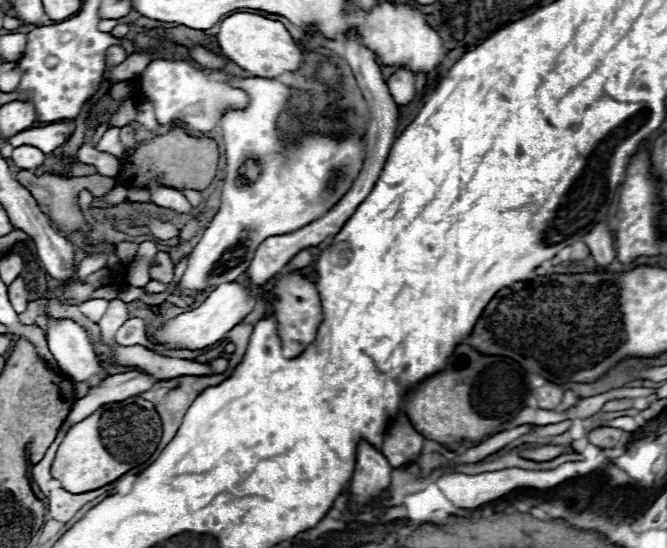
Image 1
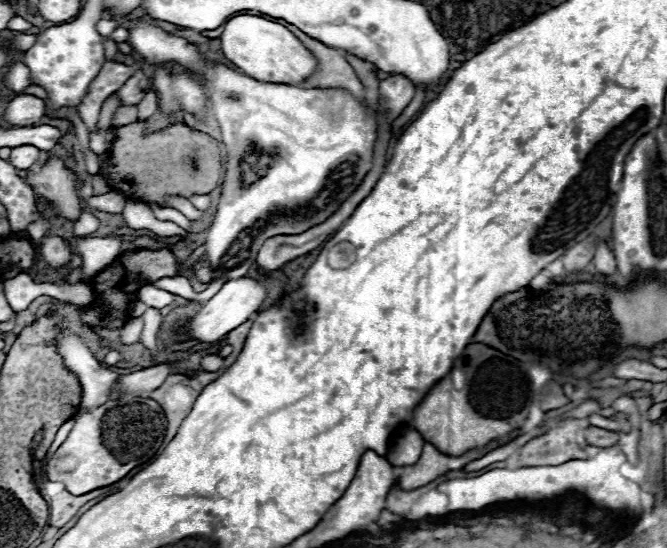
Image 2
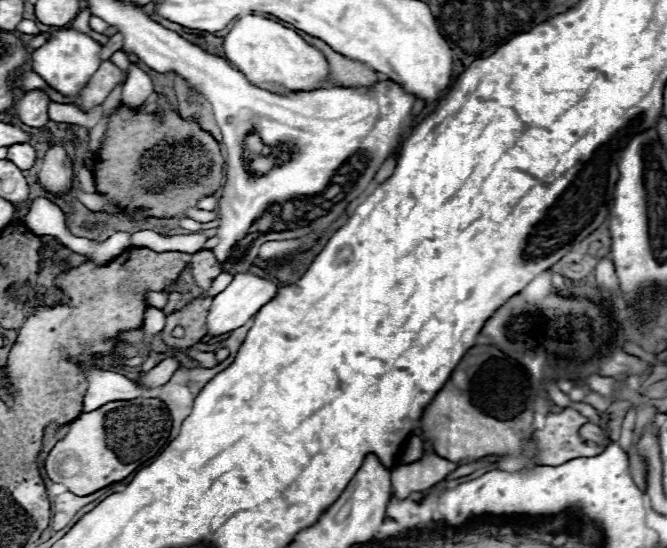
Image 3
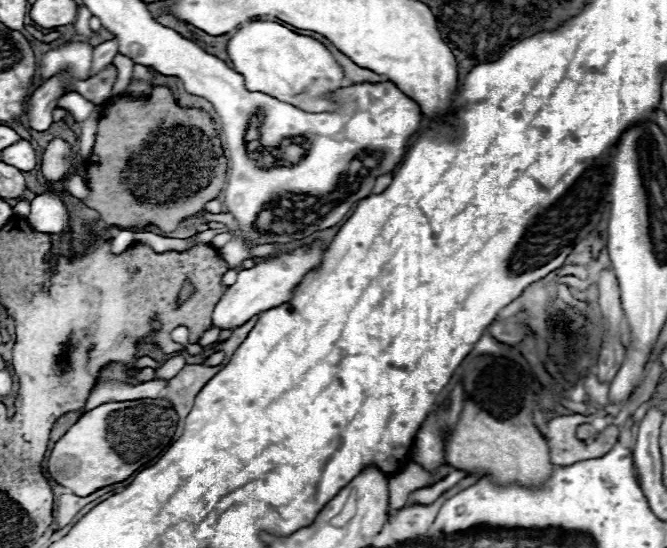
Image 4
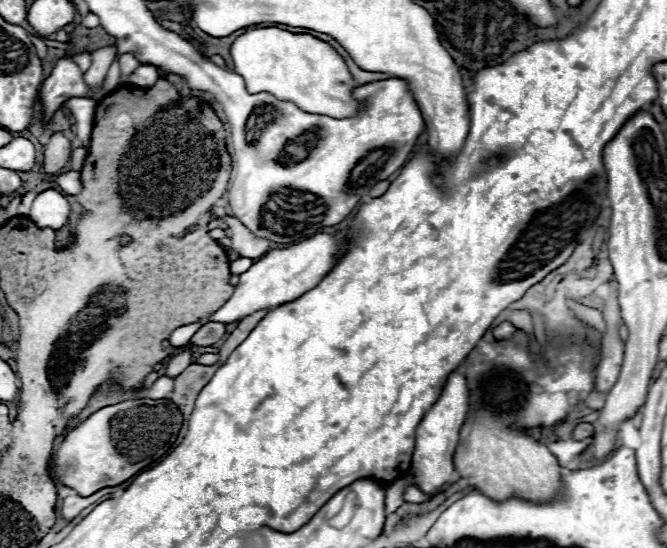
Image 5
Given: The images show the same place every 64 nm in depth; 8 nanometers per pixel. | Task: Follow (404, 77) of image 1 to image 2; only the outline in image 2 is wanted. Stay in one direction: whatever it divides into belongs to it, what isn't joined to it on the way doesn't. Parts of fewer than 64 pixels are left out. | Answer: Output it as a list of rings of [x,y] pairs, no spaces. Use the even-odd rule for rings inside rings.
[[[394,74],[380,82],[380,94],[382,94],[384,108],[388,112],[388,120],[394,120],[410,104],[414,96],[414,84],[402,74]]]

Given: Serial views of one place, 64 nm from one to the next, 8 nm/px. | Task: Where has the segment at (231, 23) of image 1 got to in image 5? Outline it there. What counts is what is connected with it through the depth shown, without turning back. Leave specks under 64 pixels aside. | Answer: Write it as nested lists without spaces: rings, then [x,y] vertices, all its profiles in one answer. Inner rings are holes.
[[[254,26],[248,32],[240,34],[232,42],[230,56],[234,60],[234,72],[238,72],[246,80],[246,88],[252,94],[270,92],[278,100],[294,102],[304,112],[324,114],[324,116],[332,116],[332,118],[354,116],[360,108],[360,102],[356,102],[352,98],[352,90],[358,84],[352,80],[344,60],[338,56],[338,52],[330,44],[326,44],[326,42],[322,42],[310,34],[294,34],[294,32],[288,32],[288,30],[278,28],[278,26]]]

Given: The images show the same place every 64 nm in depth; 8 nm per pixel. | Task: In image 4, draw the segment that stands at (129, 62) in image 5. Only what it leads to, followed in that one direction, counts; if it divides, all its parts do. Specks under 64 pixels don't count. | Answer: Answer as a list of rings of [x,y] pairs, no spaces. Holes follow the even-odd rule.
[[[116,54],[112,64],[118,68],[118,80],[114,84],[114,90],[112,90],[112,98],[118,98],[124,94],[126,86],[130,84],[130,78],[132,78],[132,68],[134,68],[134,62],[124,56],[124,54]]]

